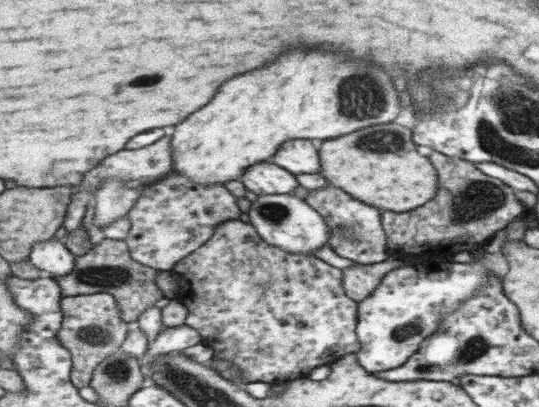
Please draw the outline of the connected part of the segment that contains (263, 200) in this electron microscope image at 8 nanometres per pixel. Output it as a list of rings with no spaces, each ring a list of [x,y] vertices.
[[[267,194],[257,196],[251,202],[247,213],[249,224],[254,225],[259,235],[268,244],[276,245],[289,253],[308,253],[320,248],[329,241],[328,225],[322,216],[309,204],[294,194]]]

